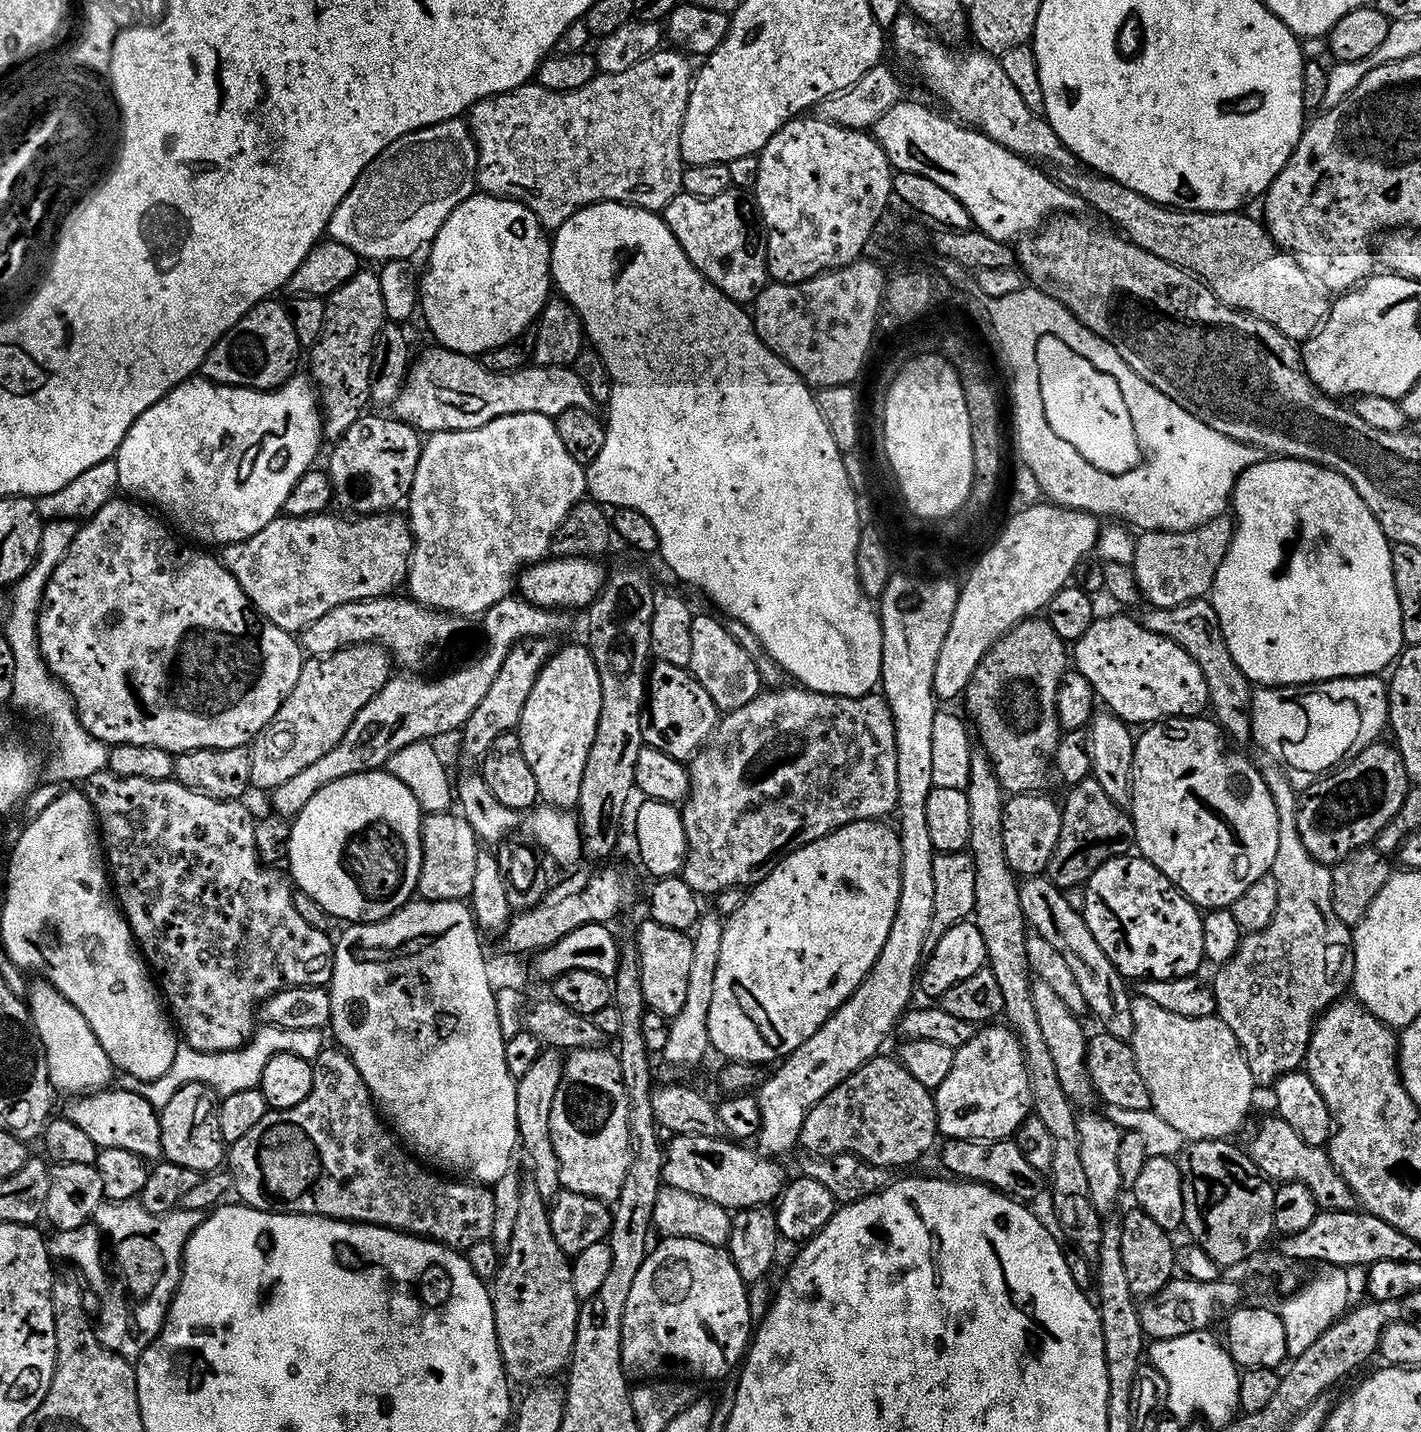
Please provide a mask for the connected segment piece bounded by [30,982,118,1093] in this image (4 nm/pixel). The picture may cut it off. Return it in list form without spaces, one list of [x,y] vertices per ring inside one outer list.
[[[41,982],[33,990],[32,1000],[30,998],[30,1020],[36,1023],[35,1035],[43,1044],[48,1057],[52,1070],[52,1083],[61,1093],[96,1092],[118,1076],[117,1069],[113,1068],[106,1050],[102,1050],[86,1018],[82,1018],[79,1010],[51,984]]]

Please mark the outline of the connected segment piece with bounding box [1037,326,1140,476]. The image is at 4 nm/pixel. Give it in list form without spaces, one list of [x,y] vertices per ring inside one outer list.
[[[1060,326],[1040,328],[1041,338],[1037,342],[1038,374],[1042,386],[1043,405],[1046,408],[1046,422],[1050,422],[1050,430],[1058,434],[1065,442],[1070,442],[1080,457],[1099,472],[1111,476],[1121,476],[1134,470],[1140,461],[1138,434],[1134,430],[1134,418],[1130,418],[1130,406],[1122,398],[1120,378],[1100,370],[1090,358],[1082,356],[1080,350],[1072,348],[1070,342],[1060,334]]]

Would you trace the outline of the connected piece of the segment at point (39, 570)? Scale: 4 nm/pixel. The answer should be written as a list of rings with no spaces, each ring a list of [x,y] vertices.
[[[67,518],[51,522],[47,523],[43,530],[39,554],[34,557],[25,575],[15,583],[15,586],[18,584],[14,592],[14,604],[10,614],[10,625],[6,628],[6,638],[12,652],[12,672],[20,672],[22,662],[30,662],[30,666],[32,666],[34,660],[41,658],[37,626],[39,612],[43,604],[43,595],[55,568],[67,556],[73,540],[76,538],[80,529],[75,521]]]

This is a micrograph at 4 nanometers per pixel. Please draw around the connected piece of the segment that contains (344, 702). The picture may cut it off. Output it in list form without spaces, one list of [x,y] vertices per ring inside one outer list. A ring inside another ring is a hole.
[[[354,644],[341,648],[333,656],[309,659],[294,694],[290,694],[270,725],[272,741],[268,744],[268,753],[255,761],[251,783],[255,787],[275,790],[293,776],[294,768],[288,765],[288,759],[295,752],[319,758],[338,747],[362,710],[394,679],[387,657],[377,645],[369,648]]]

